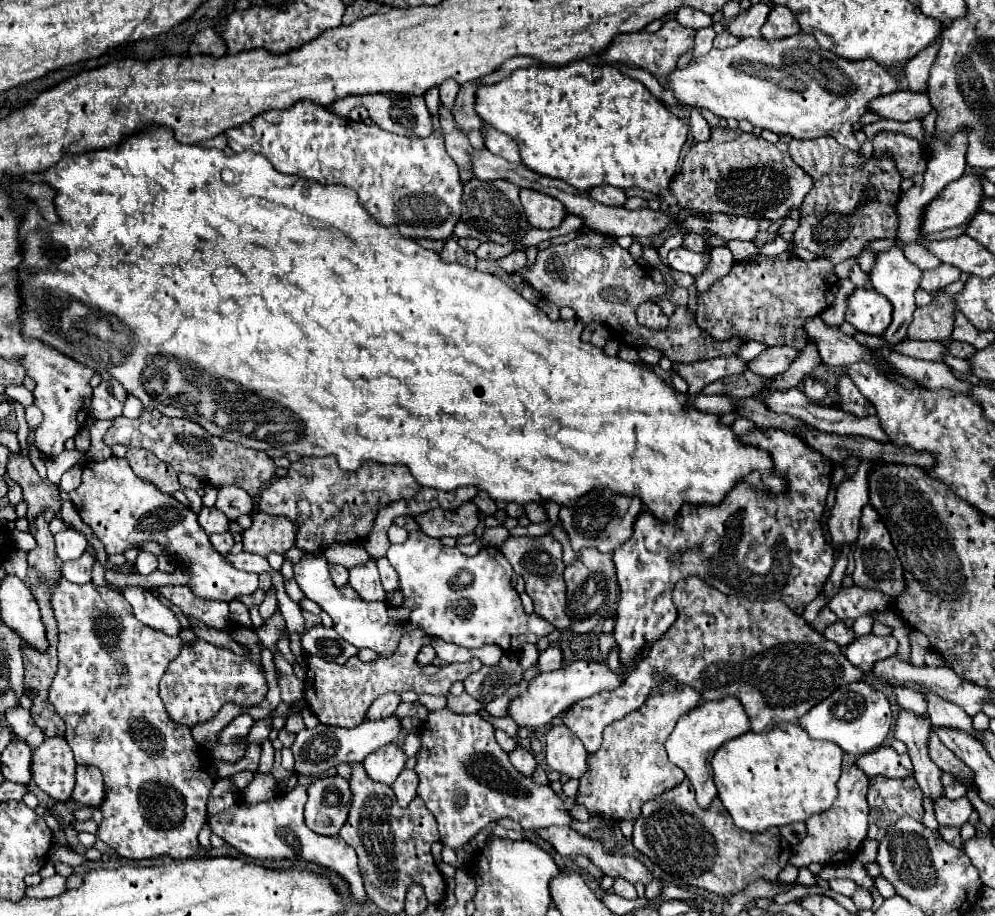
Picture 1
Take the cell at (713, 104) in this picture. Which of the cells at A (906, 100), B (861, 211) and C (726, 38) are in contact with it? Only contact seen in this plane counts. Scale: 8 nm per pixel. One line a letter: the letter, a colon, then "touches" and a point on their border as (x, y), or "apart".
A: touches (879, 95)
B: touches (833, 138)
C: touches (727, 46)

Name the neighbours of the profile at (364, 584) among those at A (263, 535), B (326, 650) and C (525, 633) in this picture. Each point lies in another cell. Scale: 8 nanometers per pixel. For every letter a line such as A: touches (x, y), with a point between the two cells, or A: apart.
A: apart
B: apart
C: touches (363, 597)

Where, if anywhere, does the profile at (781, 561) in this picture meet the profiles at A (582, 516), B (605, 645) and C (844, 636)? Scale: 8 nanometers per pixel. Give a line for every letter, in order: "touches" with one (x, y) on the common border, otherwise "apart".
A: touches (631, 533)
B: touches (614, 639)
C: apart

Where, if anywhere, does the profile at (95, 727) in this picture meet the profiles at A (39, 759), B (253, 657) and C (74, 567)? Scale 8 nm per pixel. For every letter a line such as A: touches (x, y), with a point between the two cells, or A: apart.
A: touches (71, 749)
B: touches (161, 697)
C: touches (73, 581)

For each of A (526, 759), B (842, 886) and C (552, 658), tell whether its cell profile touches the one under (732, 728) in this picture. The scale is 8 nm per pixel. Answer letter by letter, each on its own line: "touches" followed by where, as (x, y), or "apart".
A: apart
B: apart
C: apart

